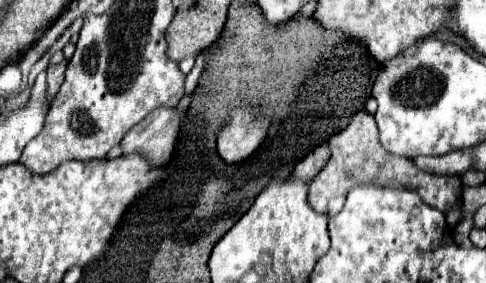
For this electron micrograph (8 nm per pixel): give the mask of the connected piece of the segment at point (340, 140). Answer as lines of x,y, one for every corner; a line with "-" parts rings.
366,110
356,112
350,126
346,126
342,132
334,134
328,140
328,148
330,160
320,170
320,174
310,182
308,190
308,204
320,214
336,216
336,212
340,212
340,208
344,206
348,190
358,184
374,184
390,188
400,188
402,184
404,188
418,192
426,204
438,208
440,212
444,212
444,200
458,200
458,190
462,188
460,176
426,174
416,168
414,160
392,156
390,152
386,152
378,142
378,128
374,116
368,114

